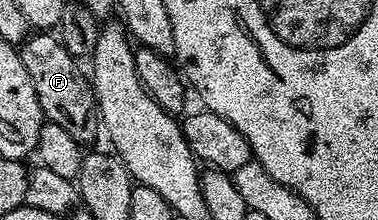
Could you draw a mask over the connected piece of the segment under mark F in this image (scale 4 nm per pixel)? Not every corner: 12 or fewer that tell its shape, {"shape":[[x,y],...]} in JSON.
{"shape":[[53,33],[20,44],[42,116],[88,145],[99,133],[86,68]]}

